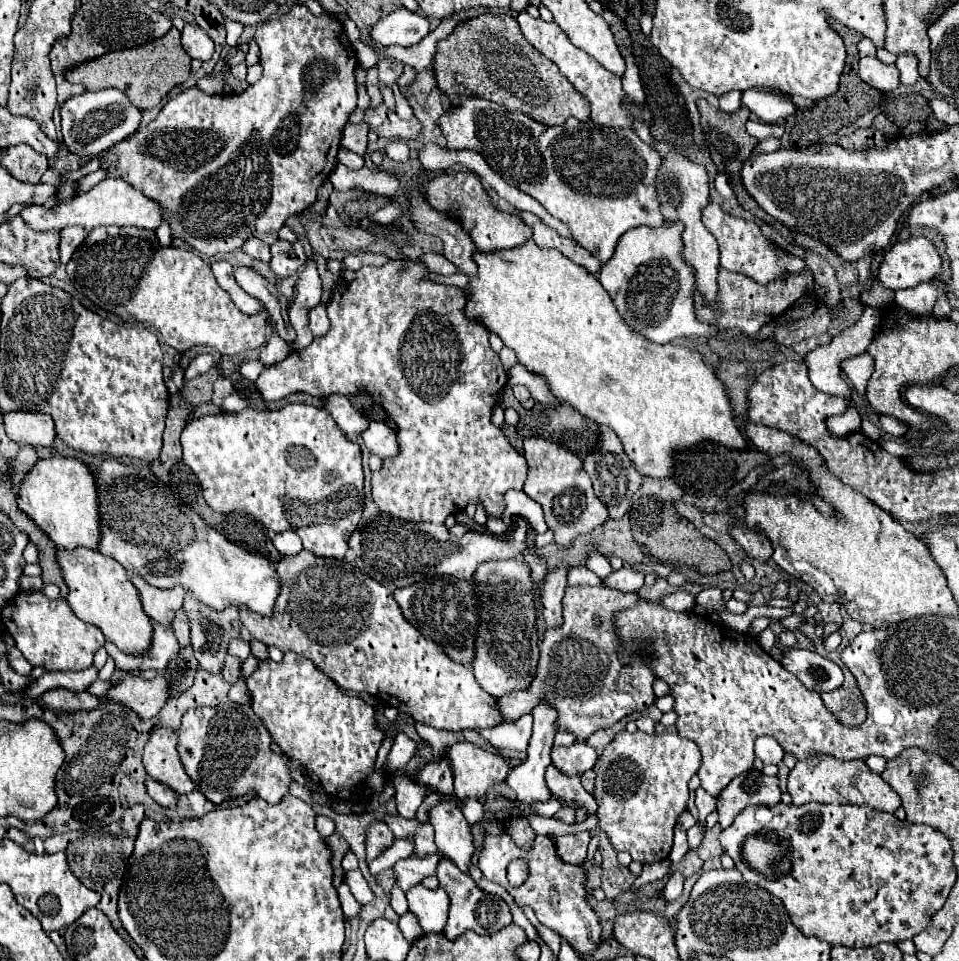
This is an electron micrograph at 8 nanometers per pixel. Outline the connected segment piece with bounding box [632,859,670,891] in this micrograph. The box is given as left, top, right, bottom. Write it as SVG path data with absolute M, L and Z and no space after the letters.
M668 859L666 861L656 861L656 863L646 863L646 865L642 865L642 873L632 883L632 891L640 891L646 883L660 881L668 873L670 873L670 861Z

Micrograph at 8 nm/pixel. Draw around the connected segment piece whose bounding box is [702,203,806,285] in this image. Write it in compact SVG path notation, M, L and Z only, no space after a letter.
M710 203L704 209L706 227L714 233L720 245L720 265L734 273L744 273L746 277L754 279L760 285L768 285L770 281L784 281L786 275L798 275L806 269L804 259L794 253L782 253L782 249L762 235L760 227L752 219L742 219L724 213L716 203Z

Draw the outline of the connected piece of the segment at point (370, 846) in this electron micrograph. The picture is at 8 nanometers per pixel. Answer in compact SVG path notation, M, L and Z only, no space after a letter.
M376 821L366 829L366 861L376 859L384 849L392 847L394 835L384 821Z

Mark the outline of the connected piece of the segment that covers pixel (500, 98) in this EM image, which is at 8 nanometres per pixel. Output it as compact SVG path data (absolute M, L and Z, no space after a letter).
M484 13L480 17L474 17L474 19L460 23L446 39L436 43L436 55L432 59L432 69L434 69L434 77L436 77L440 91L446 93L450 101L456 95L470 93L474 97L494 101L494 103L506 107L508 111L520 111L520 113L528 115L530 119L540 121L542 125L564 125L566 119L570 119L570 117L576 117L578 121L590 119L588 99L582 97L572 87L572 83L558 71L558 67L550 59L546 59L540 51L536 51L526 41L516 19L510 15Z

